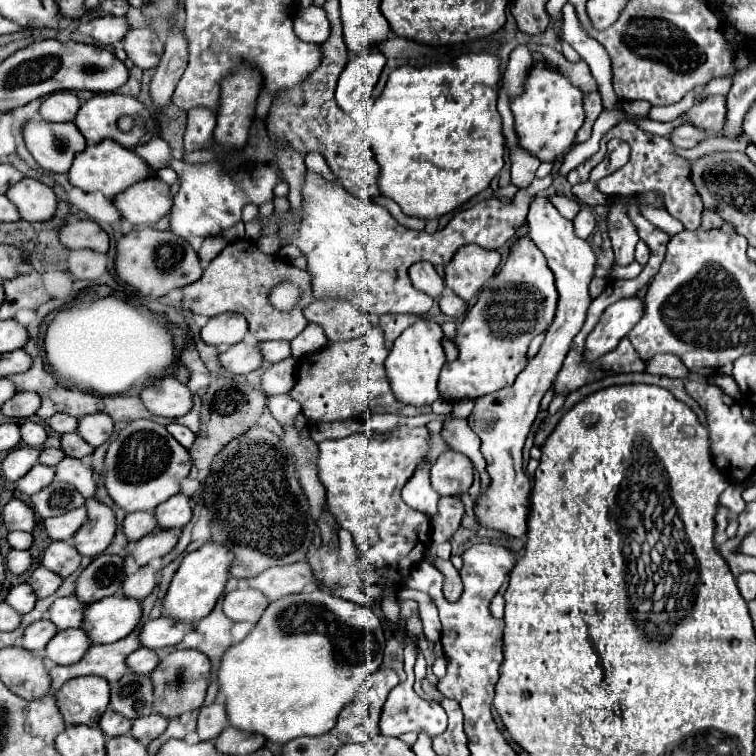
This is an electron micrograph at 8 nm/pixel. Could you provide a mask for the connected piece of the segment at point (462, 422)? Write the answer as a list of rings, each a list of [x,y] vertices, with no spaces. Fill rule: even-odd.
[[[447,419],[443,421],[443,429],[441,429],[441,437],[445,439],[447,445],[451,445],[451,449],[457,449],[461,453],[465,453],[473,463],[475,469],[479,471],[481,477],[481,493],[489,487],[489,473],[487,473],[487,463],[479,451],[481,441],[479,437],[471,431],[471,427],[467,425],[467,419]]]

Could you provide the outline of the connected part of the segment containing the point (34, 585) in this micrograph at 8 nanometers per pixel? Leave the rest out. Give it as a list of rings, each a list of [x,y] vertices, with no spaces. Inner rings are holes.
[[[39,565],[39,567],[31,573],[29,585],[31,585],[31,589],[35,591],[35,595],[37,595],[39,599],[45,599],[45,597],[53,595],[53,593],[59,589],[61,581],[63,581],[63,579],[57,577],[53,571],[49,571],[49,569],[45,569],[45,567]]]

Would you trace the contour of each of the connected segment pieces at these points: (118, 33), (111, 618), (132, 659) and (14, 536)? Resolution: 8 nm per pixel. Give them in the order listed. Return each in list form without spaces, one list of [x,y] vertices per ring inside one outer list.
[[[97,17],[89,25],[93,43],[99,46],[117,45],[129,29],[125,17]]]
[[[123,595],[105,597],[87,605],[81,629],[95,645],[127,637],[141,619],[141,603]]]
[[[141,647],[141,649],[133,651],[133,653],[125,659],[125,663],[127,663],[129,671],[149,675],[149,673],[159,665],[159,655],[157,655],[155,651],[151,651],[151,649]]]
[[[13,531],[7,535],[7,541],[11,549],[29,549],[33,543],[33,537],[31,533],[25,533],[25,531]]]

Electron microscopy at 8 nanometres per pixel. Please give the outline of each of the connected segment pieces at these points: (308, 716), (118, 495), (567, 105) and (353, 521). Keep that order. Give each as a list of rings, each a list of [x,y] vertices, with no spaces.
[[[323,589],[271,601],[255,629],[221,657],[217,681],[219,693],[225,695],[229,725],[259,733],[275,745],[285,745],[285,741],[303,735],[323,735],[333,729],[339,711],[357,697],[365,679],[379,669],[383,649],[385,633],[381,619],[363,605],[339,599]]]
[[[149,419],[131,421],[119,431],[105,455],[105,487],[109,497],[125,513],[153,511],[179,491],[179,481],[189,475],[191,457],[183,445],[177,445],[167,429]]]
[[[535,63],[527,75],[525,93],[511,103],[515,115],[515,129],[521,145],[541,161],[553,161],[557,155],[573,147],[575,135],[583,125],[583,95],[567,77],[547,63]]]
[[[401,427],[395,429],[389,435],[379,435],[379,433],[355,433],[345,439],[335,439],[335,441],[323,441],[319,443],[319,479],[327,489],[327,507],[329,513],[337,519],[337,523],[347,529],[353,535],[355,547],[359,551],[359,561],[357,567],[365,575],[361,575],[363,583],[373,587],[381,587],[385,591],[397,591],[405,587],[405,581],[409,579],[409,573],[417,563],[423,561],[425,553],[413,553],[415,547],[429,547],[431,539],[431,517],[411,509],[403,499],[401,499],[401,489],[413,475],[413,471],[423,465],[425,457],[429,451],[429,431],[427,427]]]

